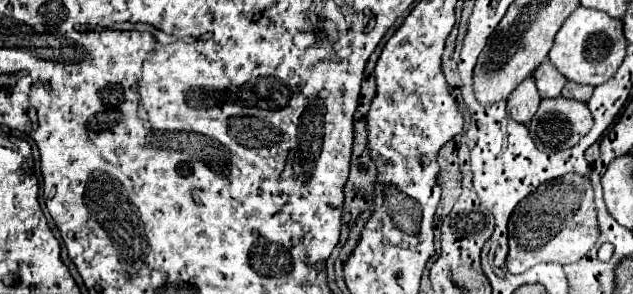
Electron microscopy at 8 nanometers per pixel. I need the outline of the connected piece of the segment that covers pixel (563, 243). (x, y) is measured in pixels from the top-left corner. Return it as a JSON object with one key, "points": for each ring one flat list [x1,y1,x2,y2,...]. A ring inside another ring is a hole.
{"points":[[569,173,547,181,543,187,527,195,509,219,509,255,505,267,511,273,523,273,541,261,559,265,575,263,585,257,597,237,597,219,593,205,593,187,587,177]]}

